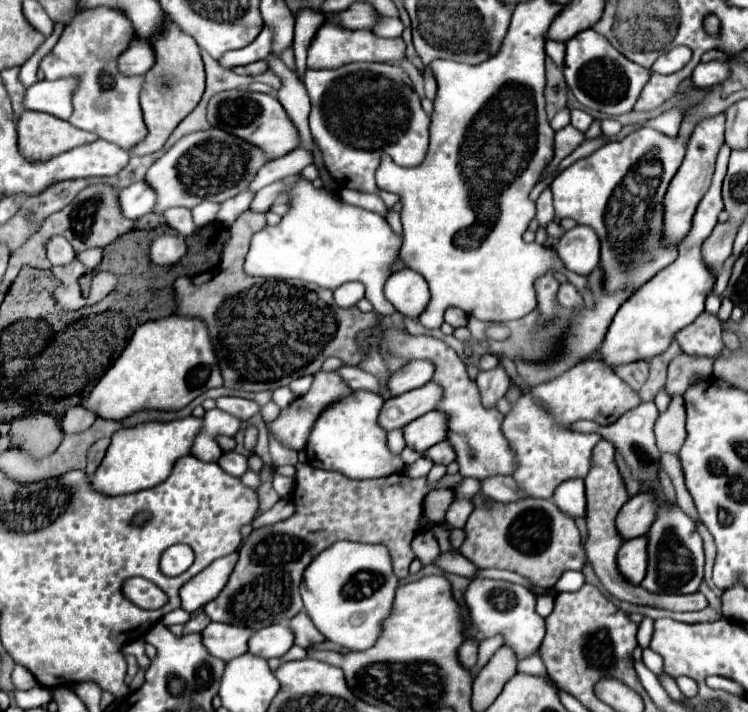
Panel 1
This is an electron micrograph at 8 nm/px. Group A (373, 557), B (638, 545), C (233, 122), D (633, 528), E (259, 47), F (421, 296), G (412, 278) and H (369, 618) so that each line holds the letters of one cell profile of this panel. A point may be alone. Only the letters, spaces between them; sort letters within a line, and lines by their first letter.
A H
B
C
D
E
F G

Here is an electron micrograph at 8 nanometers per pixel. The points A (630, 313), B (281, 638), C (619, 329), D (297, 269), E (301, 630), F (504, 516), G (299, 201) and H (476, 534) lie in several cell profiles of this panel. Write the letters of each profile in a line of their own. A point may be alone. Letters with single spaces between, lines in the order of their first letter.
A C
B
D G
E
F H

